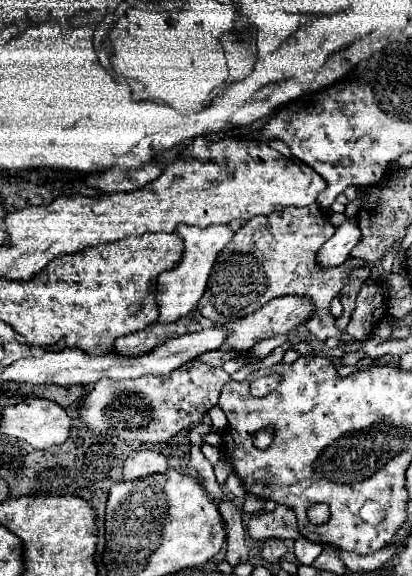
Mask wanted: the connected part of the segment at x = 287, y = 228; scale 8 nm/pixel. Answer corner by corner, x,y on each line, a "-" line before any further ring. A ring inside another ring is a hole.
310,204
308,208
284,208
270,216
254,216
254,220
248,220
218,254
206,292
196,308
214,324
228,324
256,312
272,298
296,296
314,304
306,328
318,340
324,342
332,336
340,338
342,332
336,326
336,316
330,314
330,302
340,294
352,270
366,266
366,262
360,258
348,258
342,266
320,266
316,260
318,250
328,238
332,238
332,234
334,226
326,222
318,204

